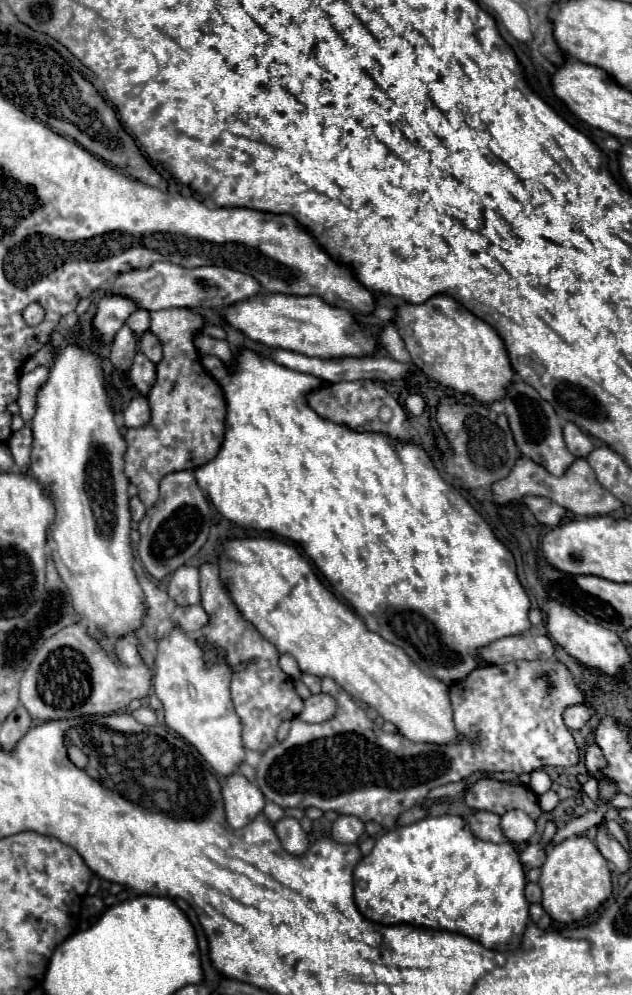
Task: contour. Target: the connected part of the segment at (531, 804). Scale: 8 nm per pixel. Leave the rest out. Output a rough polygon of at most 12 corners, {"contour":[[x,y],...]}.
{"contour":[[481,778],[465,792],[467,806],[503,816],[543,812],[525,784]]}

